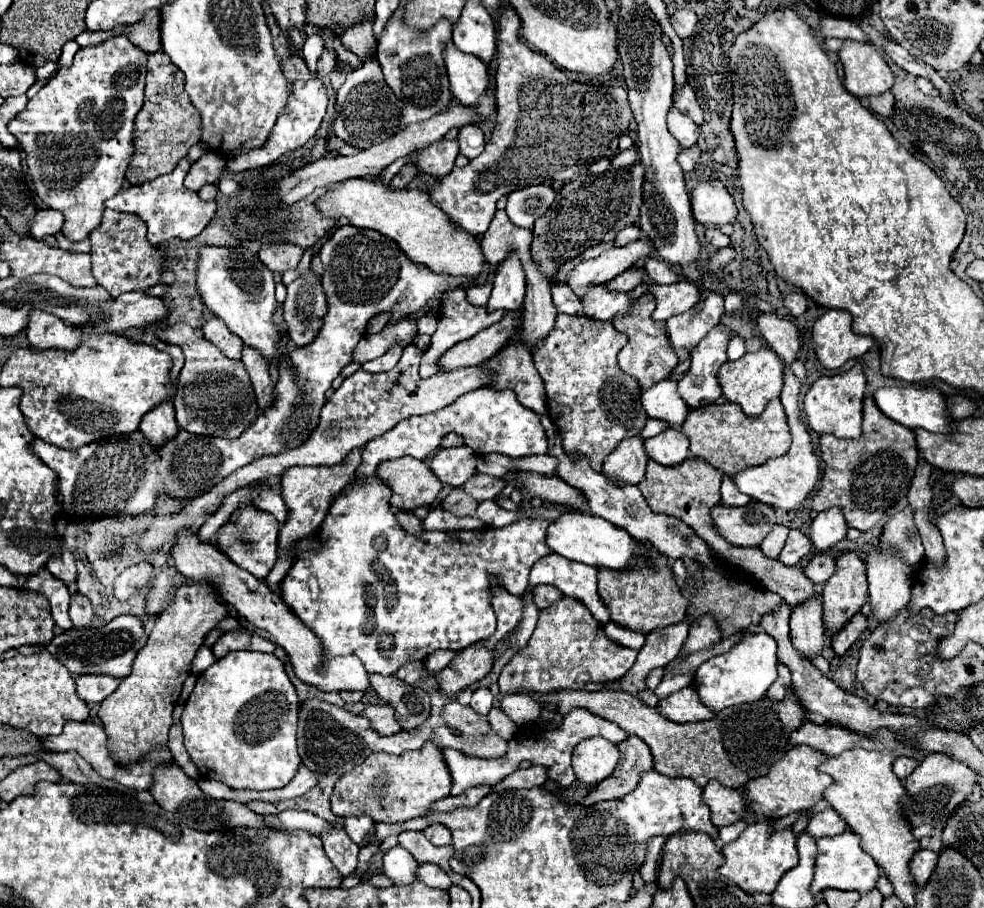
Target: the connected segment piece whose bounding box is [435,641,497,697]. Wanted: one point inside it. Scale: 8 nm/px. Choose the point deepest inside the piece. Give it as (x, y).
(469, 665)

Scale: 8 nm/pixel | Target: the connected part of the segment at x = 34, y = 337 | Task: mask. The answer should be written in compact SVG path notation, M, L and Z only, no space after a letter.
M35 311L29 317L27 337L37 349L63 349L75 351L81 345L81 331L59 321L59 317L51 317L49 313Z

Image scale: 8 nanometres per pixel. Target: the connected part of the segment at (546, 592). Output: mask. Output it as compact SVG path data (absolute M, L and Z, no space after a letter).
M539 585L539 587L535 587L535 593L533 593L533 601L539 609L545 609L545 607L553 605L561 597L563 597L563 593L553 585Z

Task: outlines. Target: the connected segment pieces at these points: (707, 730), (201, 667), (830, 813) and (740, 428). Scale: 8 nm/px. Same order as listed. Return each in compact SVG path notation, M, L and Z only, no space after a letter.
M793 687L789 689L789 693L787 693L787 697L785 697L783 701L775 701L775 699L763 697L763 699L753 701L753 703L743 703L743 705L727 707L727 709L719 711L719 713L717 713L711 721L703 721L703 723L673 723L673 721L665 719L663 715L659 715L655 707L647 707L647 705L645 705L639 697L633 697L633 695L625 693L625 691L613 691L613 689L601 689L601 691L593 691L593 693L591 693L591 691L557 691L557 693L547 693L547 695L535 695L535 693L531 693L531 695L533 695L533 697L537 697L539 701L555 703L561 715L567 715L573 707L583 707L583 709L589 709L591 713L595 713L595 715L599 715L599 717L607 719L607 721L617 723L623 731L627 731L627 733L631 733L631 735L637 735L639 739L643 739L643 741L649 745L649 749L651 749L651 753L653 753L653 769L655 769L655 771L659 771L659 773L663 773L663 775L667 775L667 777L687 777L687 779L693 779L693 781L695 781L695 785L699 785L699 787L705 787L705 785L707 785L707 781L711 781L711 779L719 779L719 783L723 783L723 785L727 785L727 787L735 787L735 789L739 789L739 787L741 787L741 789L743 789L743 787L747 785L747 781L751 781L751 779L755 779L755 777L761 777L761 775L767 775L767 773L769 773L769 769L771 769L771 765L775 765L775 761L779 761L779 759L787 753L787 749L791 749L791 743L789 743L791 731L799 729L799 725L803 725L803 721L805 721L805 717L807 717L807 711L801 707L799 699L795 697Z
M201 647L199 651L197 651L197 655L195 655L195 659L193 659L193 667L191 667L191 673L195 673L195 675L199 675L199 673L203 673L209 665L213 665L217 659L215 659L215 655L213 655L213 651L209 649L209 647Z
M827 807L821 813L813 815L809 825L807 825L807 833L813 835L815 839L819 839L819 837L835 837L835 835L845 833L845 831L847 831L847 823L831 807Z
M779 399L771 401L759 417L747 417L741 413L739 405L729 401L719 401L699 409L691 409L681 431L689 437L689 451L695 457L705 459L721 473L733 477L743 469L765 463L773 457L787 453L791 447L791 433L787 425L787 415Z

